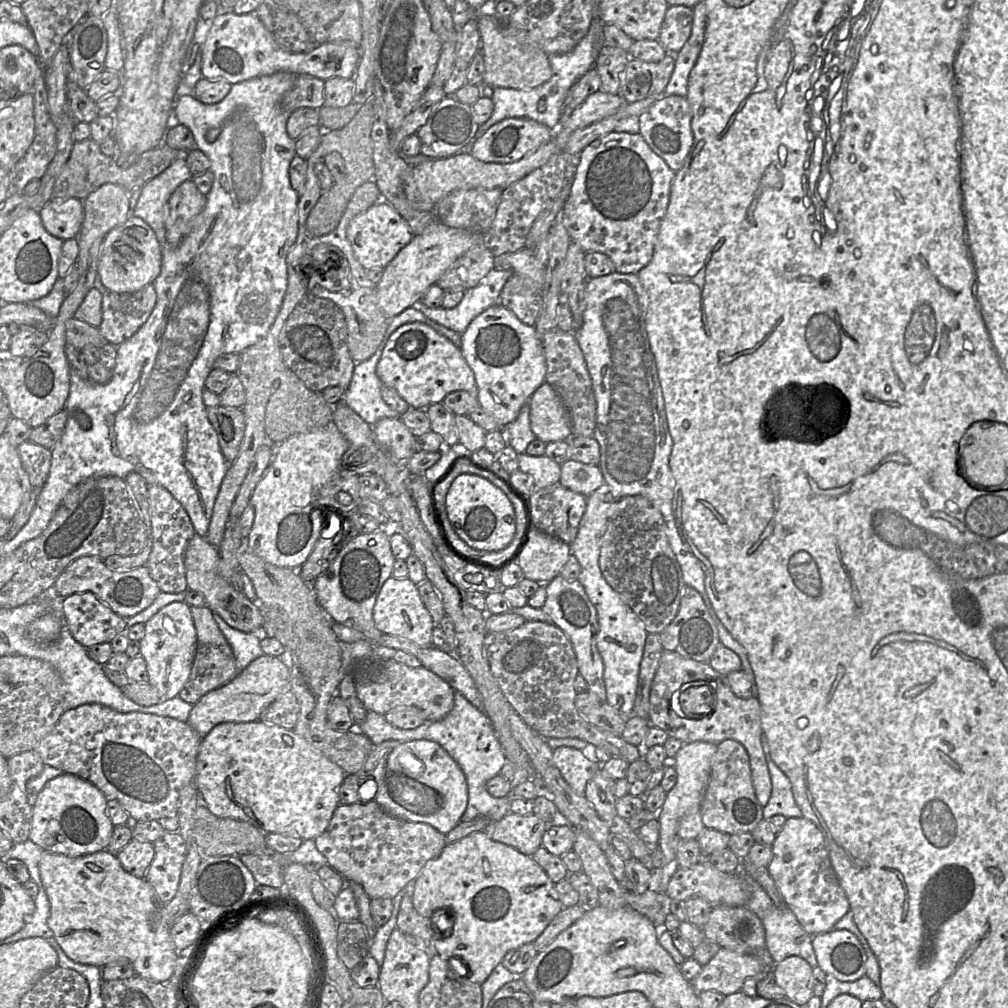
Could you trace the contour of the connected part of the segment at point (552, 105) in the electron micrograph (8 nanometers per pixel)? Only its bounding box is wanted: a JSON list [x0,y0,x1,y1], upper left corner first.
[474,17,604,140]

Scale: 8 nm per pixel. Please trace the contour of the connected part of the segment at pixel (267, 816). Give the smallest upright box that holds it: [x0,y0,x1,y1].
[194,720,346,840]

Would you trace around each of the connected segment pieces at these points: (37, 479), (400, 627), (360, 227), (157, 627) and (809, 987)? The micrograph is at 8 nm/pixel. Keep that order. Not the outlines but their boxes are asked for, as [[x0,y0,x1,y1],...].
[[18,440,51,488],[373,576,434,646],[347,199,413,270],[139,601,197,700],[773,956,813,1004]]

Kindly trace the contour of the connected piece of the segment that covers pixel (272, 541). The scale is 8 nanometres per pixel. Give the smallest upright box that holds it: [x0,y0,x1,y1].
[248,422,361,569]

